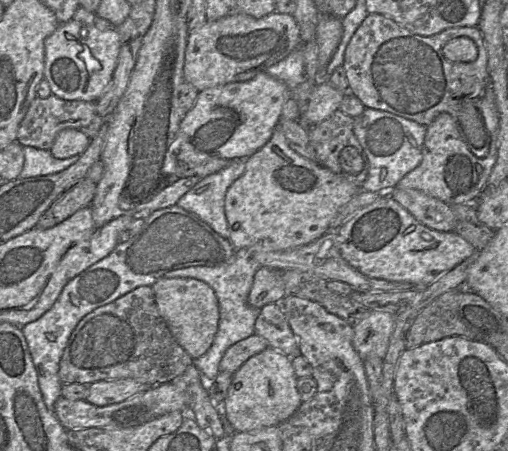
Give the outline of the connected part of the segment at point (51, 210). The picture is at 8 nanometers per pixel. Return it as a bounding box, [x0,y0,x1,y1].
[38,178,96,229]

